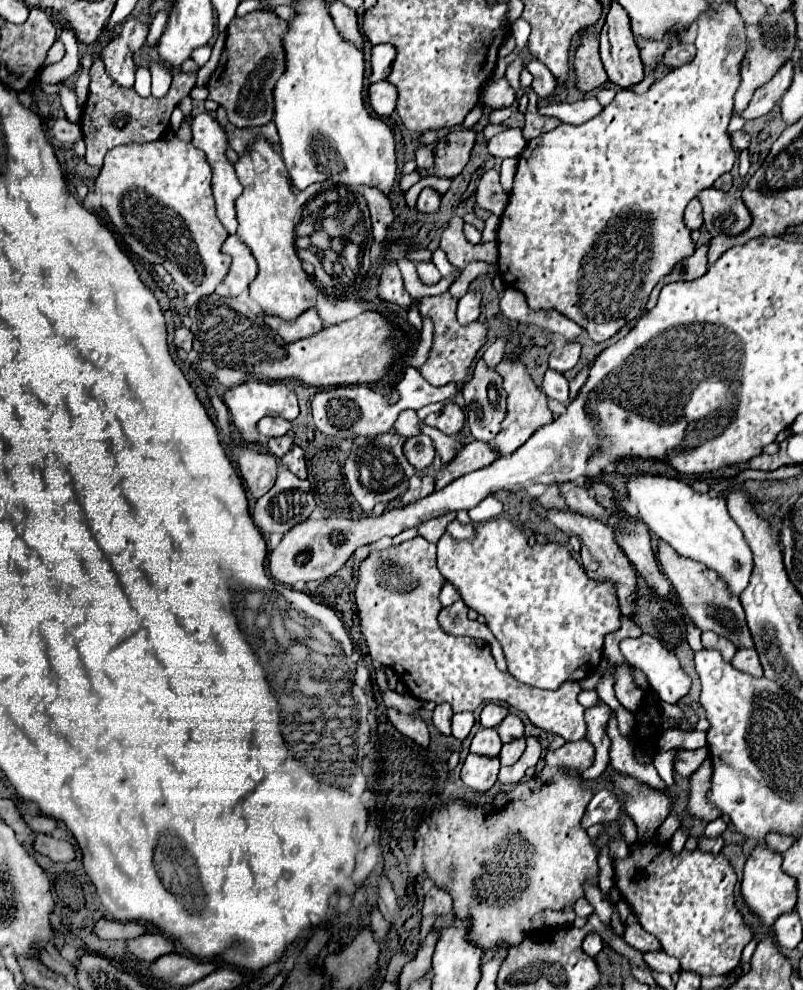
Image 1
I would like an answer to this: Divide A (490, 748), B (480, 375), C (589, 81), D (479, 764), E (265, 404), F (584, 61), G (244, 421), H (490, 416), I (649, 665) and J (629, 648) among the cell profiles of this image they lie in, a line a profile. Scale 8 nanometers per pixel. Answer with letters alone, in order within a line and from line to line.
A
B H
C F
D
E G
I J

